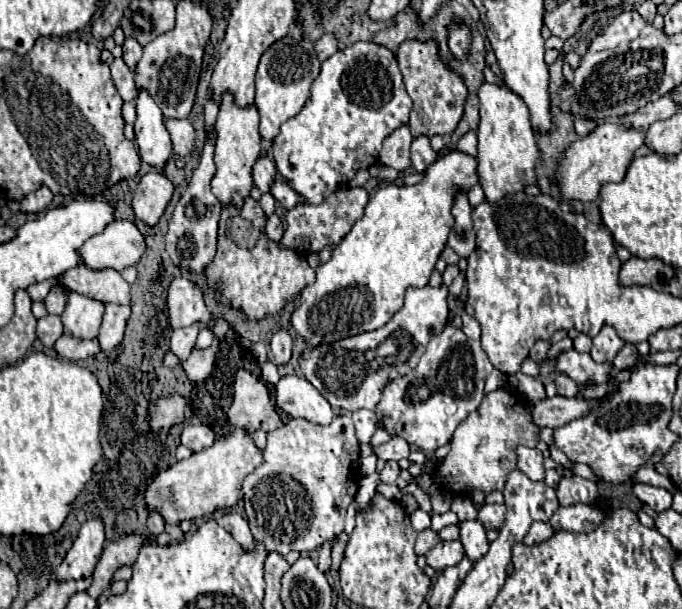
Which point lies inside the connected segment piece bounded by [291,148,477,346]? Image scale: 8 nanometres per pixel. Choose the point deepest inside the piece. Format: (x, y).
(395, 245)

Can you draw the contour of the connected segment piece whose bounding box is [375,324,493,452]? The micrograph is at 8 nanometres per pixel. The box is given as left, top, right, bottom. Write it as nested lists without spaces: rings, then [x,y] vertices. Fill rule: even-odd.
[[[447,324],[439,336],[433,336],[415,370],[385,386],[383,398],[375,408],[377,426],[385,428],[393,438],[399,436],[423,452],[433,452],[445,446],[455,428],[483,400],[487,374],[493,370],[485,350],[477,340],[471,340]]]

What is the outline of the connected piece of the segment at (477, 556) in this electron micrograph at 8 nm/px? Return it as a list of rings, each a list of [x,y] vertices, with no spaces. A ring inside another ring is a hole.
[[[469,520],[469,522],[461,522],[459,530],[461,530],[461,544],[465,550],[465,556],[471,562],[481,560],[489,550],[485,528],[477,520]]]

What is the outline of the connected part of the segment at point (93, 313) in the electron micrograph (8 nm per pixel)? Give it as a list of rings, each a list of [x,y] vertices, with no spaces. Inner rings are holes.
[[[69,292],[65,310],[61,314],[65,334],[81,338],[81,340],[95,338],[99,334],[103,310],[105,310],[103,302],[91,300],[77,292]]]

